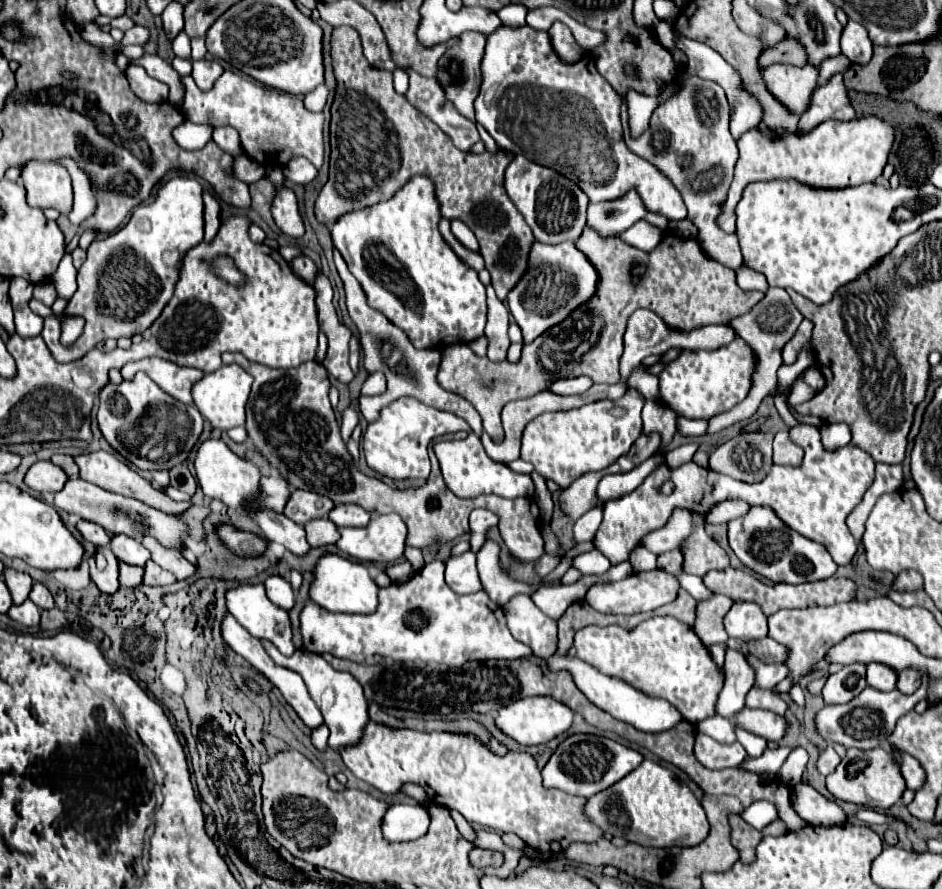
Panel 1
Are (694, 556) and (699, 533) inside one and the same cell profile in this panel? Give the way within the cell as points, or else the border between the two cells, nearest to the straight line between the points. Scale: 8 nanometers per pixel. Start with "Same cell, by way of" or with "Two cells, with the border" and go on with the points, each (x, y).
Same cell, by way of (697, 545)

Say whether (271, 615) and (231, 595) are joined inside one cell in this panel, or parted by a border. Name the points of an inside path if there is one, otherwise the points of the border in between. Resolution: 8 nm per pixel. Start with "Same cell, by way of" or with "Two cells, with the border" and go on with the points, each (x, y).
Same cell, by way of (251, 599)

